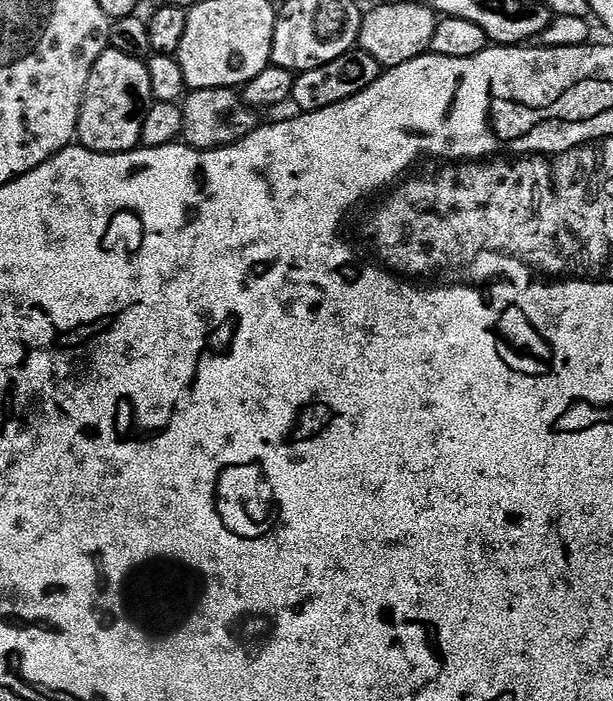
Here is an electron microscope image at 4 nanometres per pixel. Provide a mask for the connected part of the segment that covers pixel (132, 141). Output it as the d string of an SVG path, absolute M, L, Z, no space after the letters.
M108 48L94 62L84 87L80 117L76 123L79 147L88 148L91 152L131 152L141 143L144 113L148 111L151 100L147 63L130 58L130 54L118 54L118 50Z

